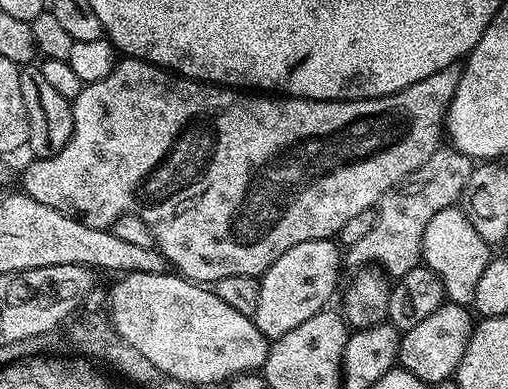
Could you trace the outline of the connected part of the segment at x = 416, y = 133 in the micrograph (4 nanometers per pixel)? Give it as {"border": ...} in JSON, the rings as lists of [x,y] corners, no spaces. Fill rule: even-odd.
{"border":[[[123,58],[116,63],[109,78],[83,85],[81,94],[77,94],[71,105],[73,130],[69,142],[56,156],[32,159],[32,164],[23,172],[21,188],[37,202],[58,212],[66,212],[90,228],[110,229],[117,218],[125,214],[139,216],[141,222],[149,226],[155,248],[162,252],[164,261],[168,265],[175,264],[174,271],[186,280],[211,286],[221,278],[230,278],[232,274],[259,278],[269,270],[269,266],[273,266],[273,262],[277,262],[277,258],[281,258],[281,254],[285,254],[285,250],[297,246],[297,242],[338,237],[341,226],[345,226],[349,218],[372,211],[390,188],[396,188],[406,176],[413,174],[413,170],[429,162],[435,149],[440,147],[439,134],[444,133],[447,111],[462,73],[462,67],[453,63],[445,70],[437,70],[437,74],[429,74],[429,78],[421,78],[421,82],[413,82],[413,86],[405,86],[405,90],[397,90],[397,94],[372,100],[297,100],[276,98],[271,94],[248,94],[226,86],[188,80],[155,64],[146,64],[144,60]]]}

